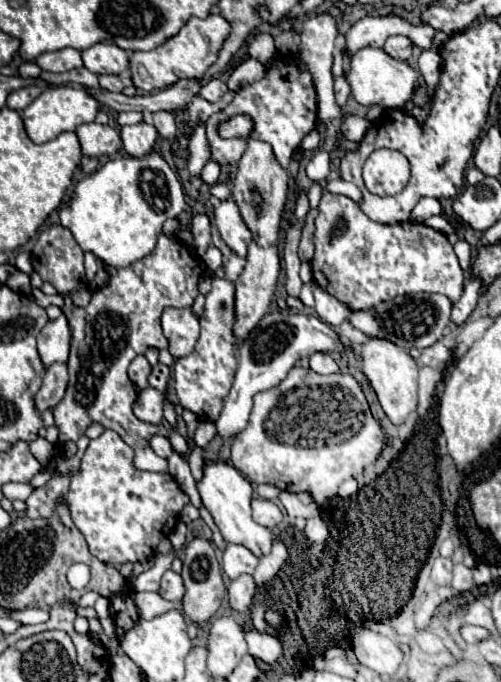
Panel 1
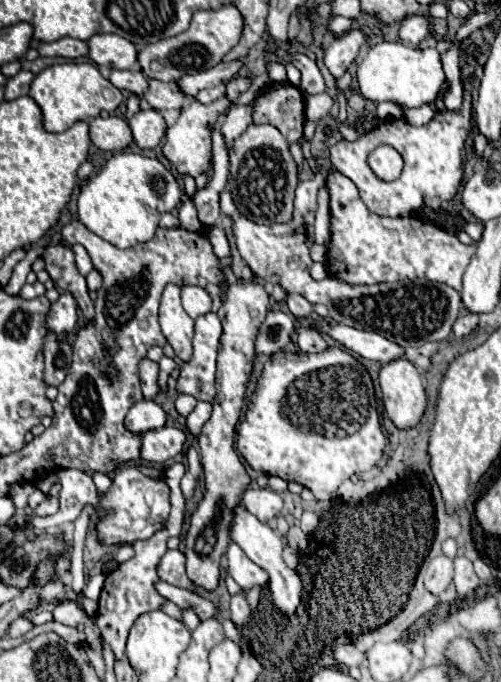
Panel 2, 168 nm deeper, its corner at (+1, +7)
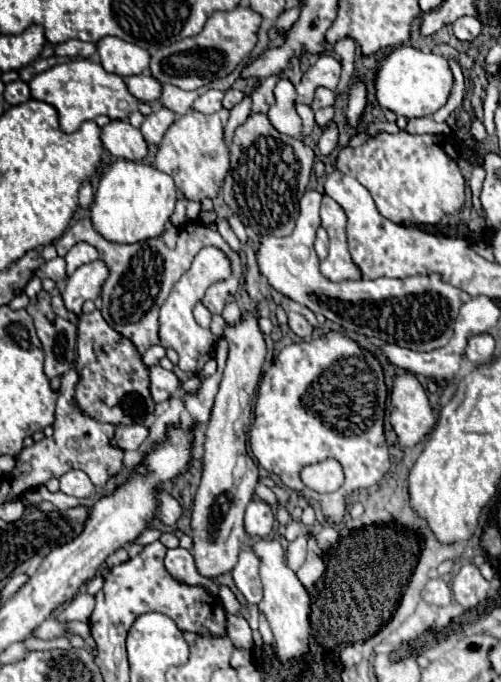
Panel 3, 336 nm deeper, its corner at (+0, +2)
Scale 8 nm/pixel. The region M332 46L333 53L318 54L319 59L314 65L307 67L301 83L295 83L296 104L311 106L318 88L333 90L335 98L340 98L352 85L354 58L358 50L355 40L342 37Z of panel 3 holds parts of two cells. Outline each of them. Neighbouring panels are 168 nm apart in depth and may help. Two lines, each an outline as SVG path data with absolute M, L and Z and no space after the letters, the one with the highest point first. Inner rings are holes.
M342 37L335 42L333 53L341 60L342 72L336 89L333 90L335 98L340 98L343 93L347 92L353 81L354 58L356 57L357 46L355 40L351 37Z
M332 52L318 54L317 62L307 67L301 83L296 86L296 104L311 106L318 88L336 89L342 72L341 60Z

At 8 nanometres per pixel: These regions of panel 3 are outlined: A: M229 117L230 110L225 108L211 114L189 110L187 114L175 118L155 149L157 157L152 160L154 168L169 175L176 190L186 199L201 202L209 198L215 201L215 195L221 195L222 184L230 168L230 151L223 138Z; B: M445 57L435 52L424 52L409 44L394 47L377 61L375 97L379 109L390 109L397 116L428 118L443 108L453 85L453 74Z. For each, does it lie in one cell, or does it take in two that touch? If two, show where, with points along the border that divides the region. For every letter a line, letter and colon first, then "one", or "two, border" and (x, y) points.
A: one
B: one

